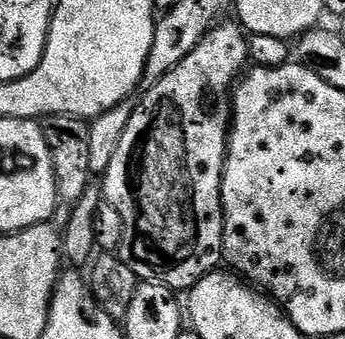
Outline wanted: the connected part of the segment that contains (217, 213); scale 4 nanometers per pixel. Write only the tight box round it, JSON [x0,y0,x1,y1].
[102,24,250,292]

